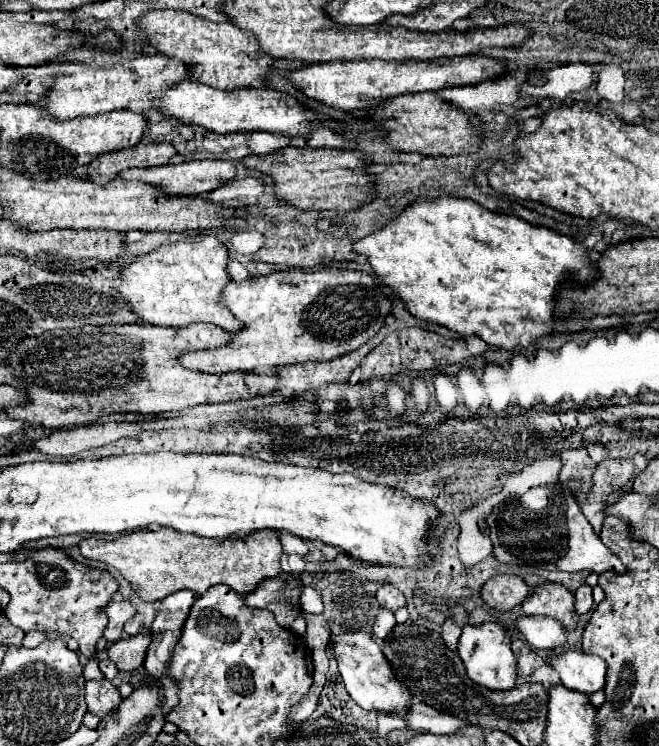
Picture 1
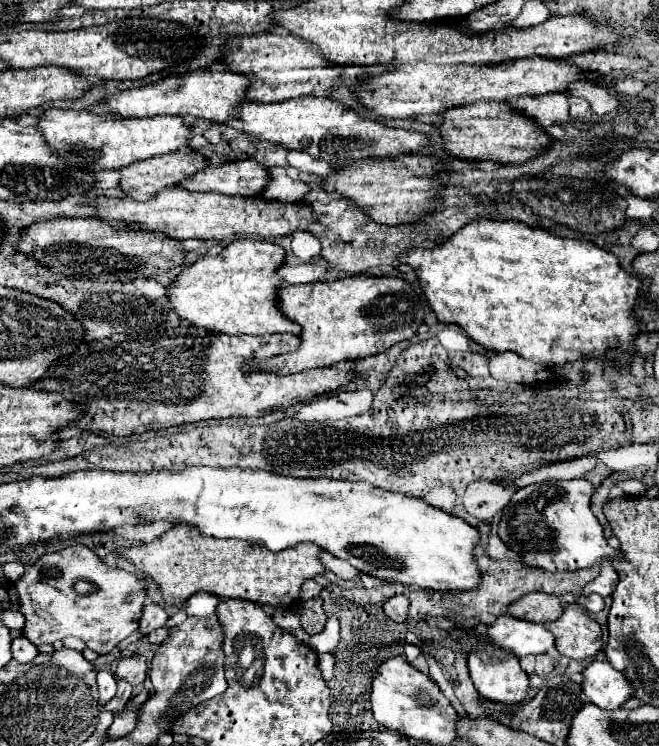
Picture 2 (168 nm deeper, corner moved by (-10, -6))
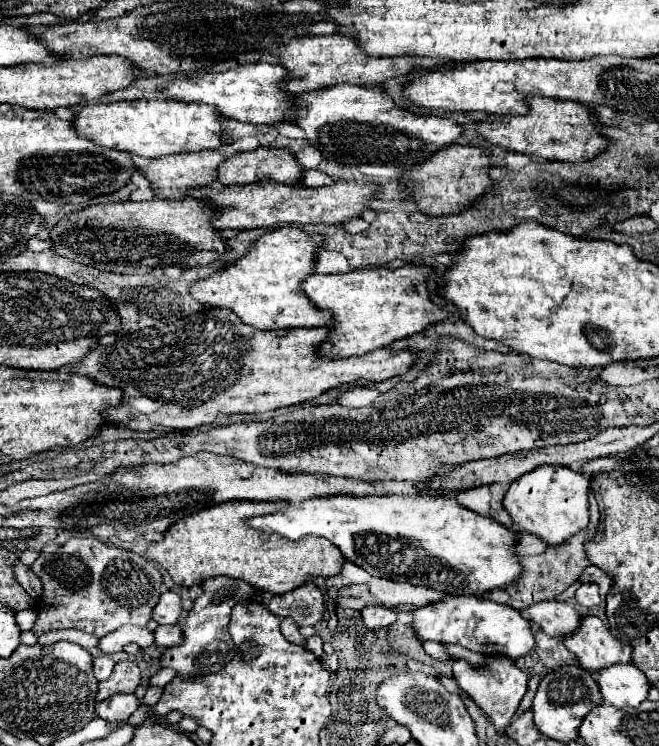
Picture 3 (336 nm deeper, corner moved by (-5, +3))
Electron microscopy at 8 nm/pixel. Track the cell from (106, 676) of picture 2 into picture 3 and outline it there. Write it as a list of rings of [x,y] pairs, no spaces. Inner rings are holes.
[[[101,655],[101,657],[93,659],[93,673],[95,673],[97,681],[109,679],[109,675],[113,673],[113,667],[115,667],[115,661],[109,655]]]

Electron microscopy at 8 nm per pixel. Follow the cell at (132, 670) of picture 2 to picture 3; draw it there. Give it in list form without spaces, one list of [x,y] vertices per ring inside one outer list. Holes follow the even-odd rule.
[[[119,661],[113,669],[113,675],[99,683],[99,691],[97,691],[97,701],[107,699],[115,693],[133,693],[137,689],[141,681],[139,675],[139,667],[133,661]]]

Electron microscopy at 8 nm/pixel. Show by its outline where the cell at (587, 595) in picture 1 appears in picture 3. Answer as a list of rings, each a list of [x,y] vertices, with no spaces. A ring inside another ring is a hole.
[[[581,583],[581,587],[575,591],[575,599],[577,599],[583,607],[595,607],[595,605],[599,605],[599,601],[601,601],[595,583]]]

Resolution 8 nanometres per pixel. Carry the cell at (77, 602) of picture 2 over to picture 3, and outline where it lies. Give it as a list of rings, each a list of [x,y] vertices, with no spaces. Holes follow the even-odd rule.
[[[71,537],[65,545],[55,549],[53,553],[41,553],[31,565],[33,573],[43,583],[43,595],[35,603],[37,621],[31,629],[37,637],[49,629],[81,629],[95,637],[105,637],[123,625],[139,625],[145,627],[151,619],[151,609],[161,595],[161,573],[157,567],[141,555],[131,551],[123,551],[117,547],[109,547],[95,537]]]

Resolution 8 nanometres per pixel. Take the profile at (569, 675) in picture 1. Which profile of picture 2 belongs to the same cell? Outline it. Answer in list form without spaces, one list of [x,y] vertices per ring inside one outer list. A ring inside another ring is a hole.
[[[594,660],[584,668],[584,694],[592,704],[604,710],[622,708],[626,700],[630,700],[632,684],[628,678],[612,668],[608,660]]]

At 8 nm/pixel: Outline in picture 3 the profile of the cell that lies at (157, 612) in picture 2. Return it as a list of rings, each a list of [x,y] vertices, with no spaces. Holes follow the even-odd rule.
[[[167,591],[159,597],[159,603],[155,605],[151,617],[159,625],[175,625],[181,619],[181,597]]]

